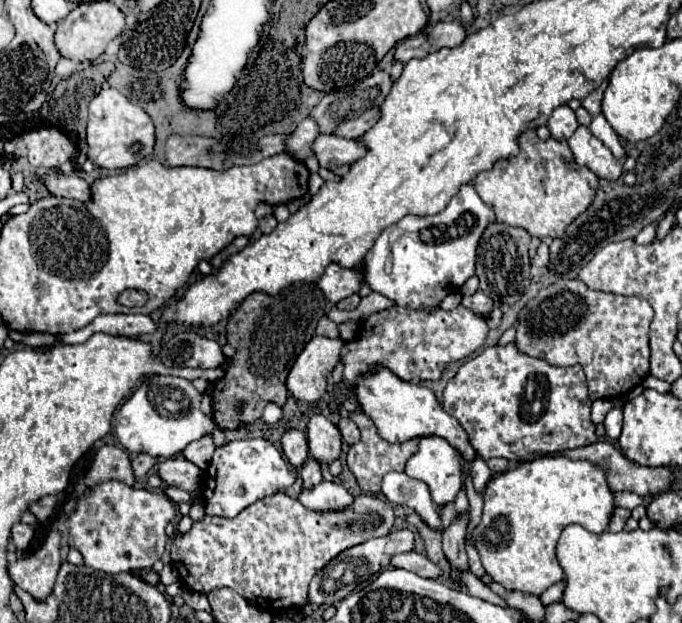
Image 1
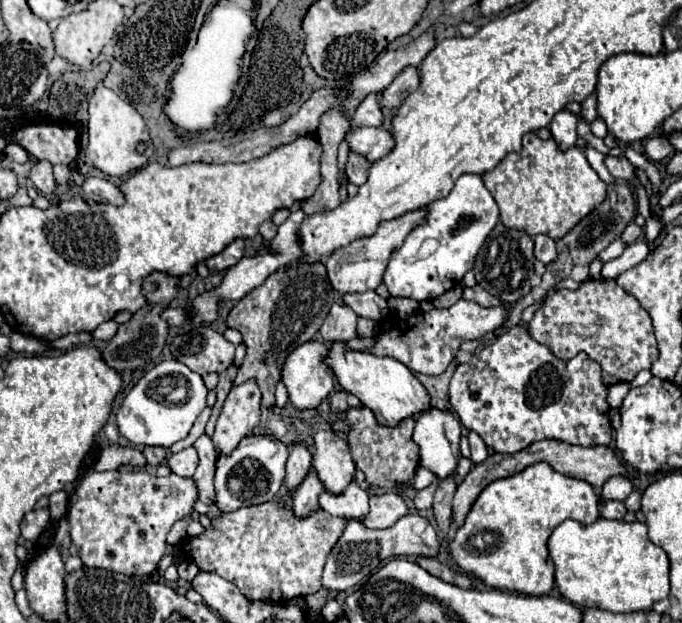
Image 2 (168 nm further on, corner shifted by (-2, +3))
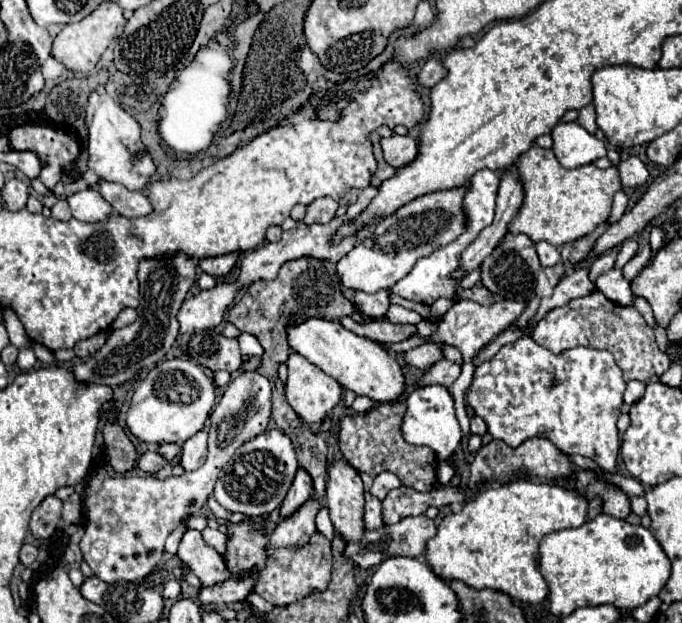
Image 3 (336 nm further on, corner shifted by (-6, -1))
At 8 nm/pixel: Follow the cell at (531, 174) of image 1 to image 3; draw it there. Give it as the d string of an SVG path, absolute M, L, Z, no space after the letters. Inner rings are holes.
M534 144L514 164L524 188L524 202L512 218L508 230L512 234L528 234L534 242L546 240L554 246L578 240L606 222L612 208L612 196L622 188L616 168L600 170L594 164L584 164L572 170L560 166L552 150Z

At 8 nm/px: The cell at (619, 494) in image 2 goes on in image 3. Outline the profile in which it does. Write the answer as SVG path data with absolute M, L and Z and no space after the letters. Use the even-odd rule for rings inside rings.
M522 336L514 344L506 344L500 348L500 352L491 360L491 374L490 362L484 362L474 370L474 380L468 388L466 402L472 408L472 412L486 422L488 434L494 440L502 440L508 446L516 448L528 438L546 438L562 452L588 456L602 470L614 474L620 450L620 434L616 428L616 420L620 416L620 406L624 402L624 390L626 382L610 352L576 346L556 356L550 350L536 344L530 336Z

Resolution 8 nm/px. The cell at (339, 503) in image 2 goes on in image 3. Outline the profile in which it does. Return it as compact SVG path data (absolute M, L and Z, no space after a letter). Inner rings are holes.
M370 492L364 494L366 504L364 504L364 528L366 530L376 530L382 526L382 508L380 500L374 498Z

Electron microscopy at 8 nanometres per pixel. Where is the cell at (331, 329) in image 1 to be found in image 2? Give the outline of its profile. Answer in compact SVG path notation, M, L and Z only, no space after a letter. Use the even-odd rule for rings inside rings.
M334 304L330 308L330 314L326 316L322 328L318 330L318 334L322 336L322 340L326 344L332 344L336 340L352 340L358 338L356 334L356 314L344 306L344 304Z

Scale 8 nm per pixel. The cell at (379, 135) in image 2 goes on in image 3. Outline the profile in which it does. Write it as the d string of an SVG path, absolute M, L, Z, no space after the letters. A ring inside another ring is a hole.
M392 134L388 138L380 138L380 146L384 152L386 164L394 168L410 164L416 158L416 140L410 136Z

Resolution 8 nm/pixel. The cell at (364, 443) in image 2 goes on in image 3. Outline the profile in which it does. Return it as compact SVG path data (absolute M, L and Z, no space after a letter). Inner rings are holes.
M406 402L396 404L376 404L366 414L346 416L340 422L340 452L358 472L366 472L370 476L378 476L388 470L396 474L404 486L414 488L418 492L432 490L436 480L436 456L430 448L408 444L402 438L402 414L406 412Z

